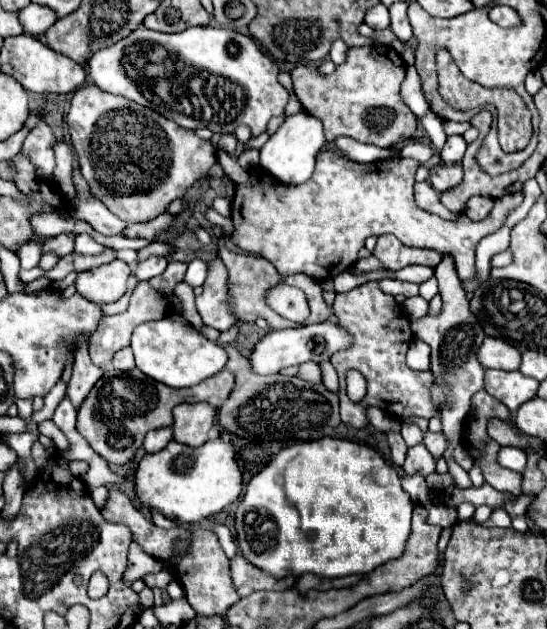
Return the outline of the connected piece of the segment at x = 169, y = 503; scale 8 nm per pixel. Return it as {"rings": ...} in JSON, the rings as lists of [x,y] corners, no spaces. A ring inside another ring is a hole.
{"rings":[[[171,427],[149,431],[145,437],[143,449],[153,455],[145,455],[141,459],[137,475],[135,475],[137,495],[143,505],[157,509],[171,521],[177,521],[181,525],[191,525],[223,511],[241,495],[243,475],[235,461],[233,441],[229,439],[225,441],[223,437],[217,437],[193,449],[189,445],[183,445],[171,439],[173,439]]]}

